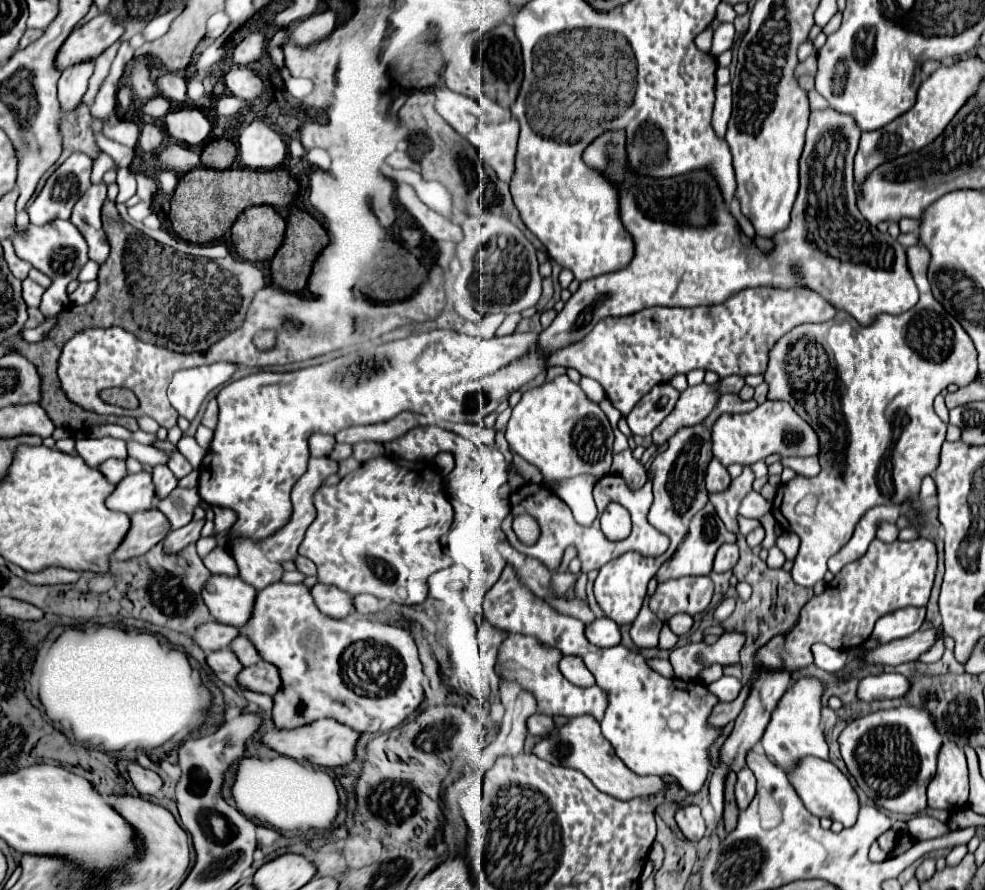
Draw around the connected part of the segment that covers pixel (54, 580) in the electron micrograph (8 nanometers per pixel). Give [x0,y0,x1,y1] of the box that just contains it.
[8,565,80,585]

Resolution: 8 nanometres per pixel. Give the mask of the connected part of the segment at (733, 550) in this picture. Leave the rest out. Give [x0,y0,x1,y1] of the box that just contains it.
[714,543,738,573]

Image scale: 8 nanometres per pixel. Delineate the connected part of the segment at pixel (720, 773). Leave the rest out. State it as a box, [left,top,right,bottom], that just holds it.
[710,669,790,831]

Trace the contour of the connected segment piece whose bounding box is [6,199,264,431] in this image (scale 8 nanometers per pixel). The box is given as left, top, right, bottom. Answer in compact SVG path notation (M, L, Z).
M108 199L102 205L102 227L110 243L110 255L98 271L100 289L96 291L94 299L86 305L70 305L68 311L64 307L56 327L38 343L26 343L18 335L6 341L14 345L14 351L24 353L38 367L42 377L40 405L52 423L56 427L74 431L86 431L90 427L104 425L108 419L106 415L90 413L72 403L60 389L60 379L56 373L58 357L64 343L72 335L88 327L120 325L146 343L168 347L170 351L178 353L202 353L244 323L246 307L250 305L254 293L264 287L262 271L250 261L236 261L234 257L206 259L178 253L124 223L114 203Z

